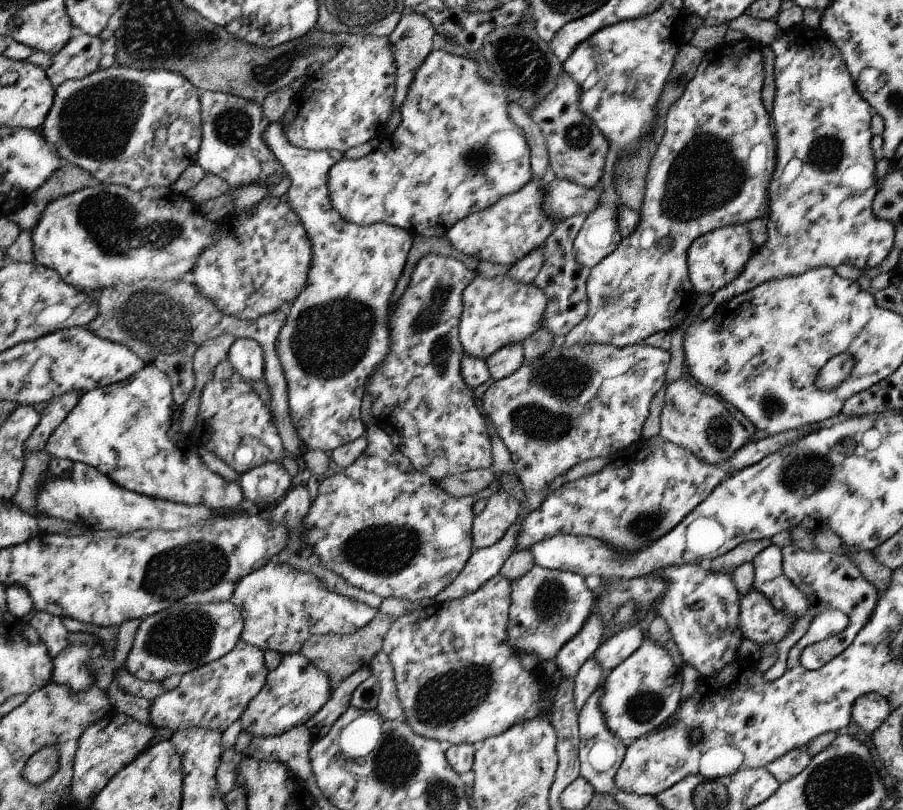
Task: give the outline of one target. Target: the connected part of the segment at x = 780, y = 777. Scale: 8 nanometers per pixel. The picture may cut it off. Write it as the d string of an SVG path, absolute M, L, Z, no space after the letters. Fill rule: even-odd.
M808 745L796 747L787 754L779 756L774 762L767 764L768 772L779 782L786 783L806 770L814 757L808 753Z

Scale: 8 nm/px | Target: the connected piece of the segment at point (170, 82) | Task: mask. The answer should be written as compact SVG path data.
M116 63L59 87L55 107L41 131L58 149L60 157L87 170L101 183L126 185L137 192L146 187L171 187L184 170L198 162L203 118L200 118L201 102L194 86L180 72L144 70Z

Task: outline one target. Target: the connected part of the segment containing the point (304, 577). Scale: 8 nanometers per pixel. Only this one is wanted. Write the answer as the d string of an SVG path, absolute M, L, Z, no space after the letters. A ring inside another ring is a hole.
M270 560L247 575L231 600L240 608L245 624L240 639L260 650L294 655L312 635L347 635L367 626L379 610L328 589L314 573Z

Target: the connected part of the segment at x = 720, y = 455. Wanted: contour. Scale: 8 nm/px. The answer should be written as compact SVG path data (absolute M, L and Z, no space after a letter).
M688 376L681 377L667 386L660 422L658 436L692 451L698 458L711 465L731 459L731 456L750 440L748 432L726 410L726 406L716 396L698 390Z

